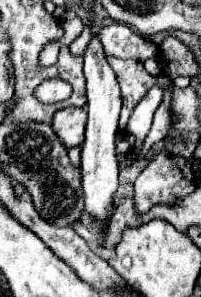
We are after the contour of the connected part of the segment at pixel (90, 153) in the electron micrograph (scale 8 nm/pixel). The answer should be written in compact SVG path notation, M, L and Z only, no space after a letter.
M97 37L91 39L91 43L85 49L85 79L87 79L87 107L89 107L89 119L87 119L87 133L85 143L81 151L81 175L83 175L83 199L85 199L85 213L93 219L97 225L97 243L103 245L107 221L109 221L109 209L113 207L113 199L117 193L117 175L119 175L119 163L117 163L117 121L121 111L121 91L115 79L115 73L111 71L103 47Z

